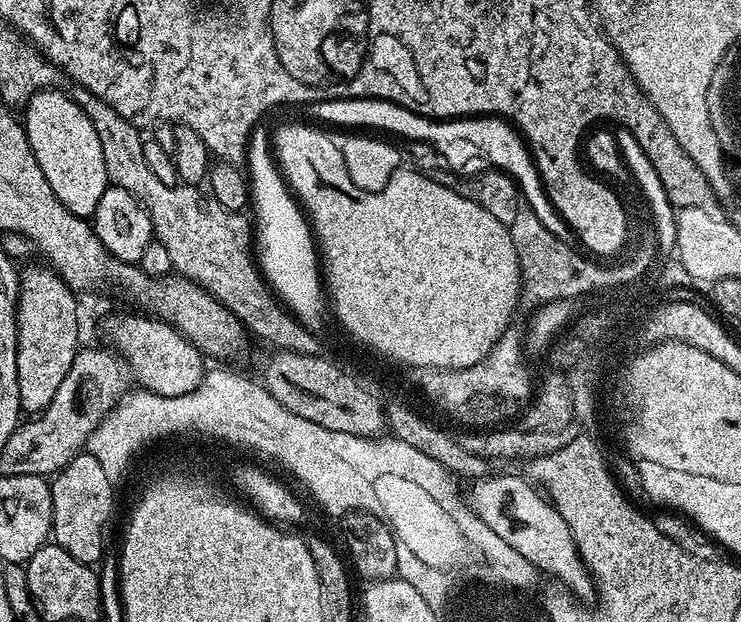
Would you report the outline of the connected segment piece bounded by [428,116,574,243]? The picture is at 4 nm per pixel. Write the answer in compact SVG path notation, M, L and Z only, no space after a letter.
M463 117L455 121L442 121L442 132L432 134L428 138L428 146L437 149L446 160L445 165L454 170L461 170L466 164L474 159L482 160L487 165L503 171L514 179L521 197L524 197L534 210L536 217L544 225L544 228L552 232L554 236L563 242L573 241L572 230L560 216L560 212L545 194L543 182L537 172L535 160L527 147L527 143L519 131L503 117Z

